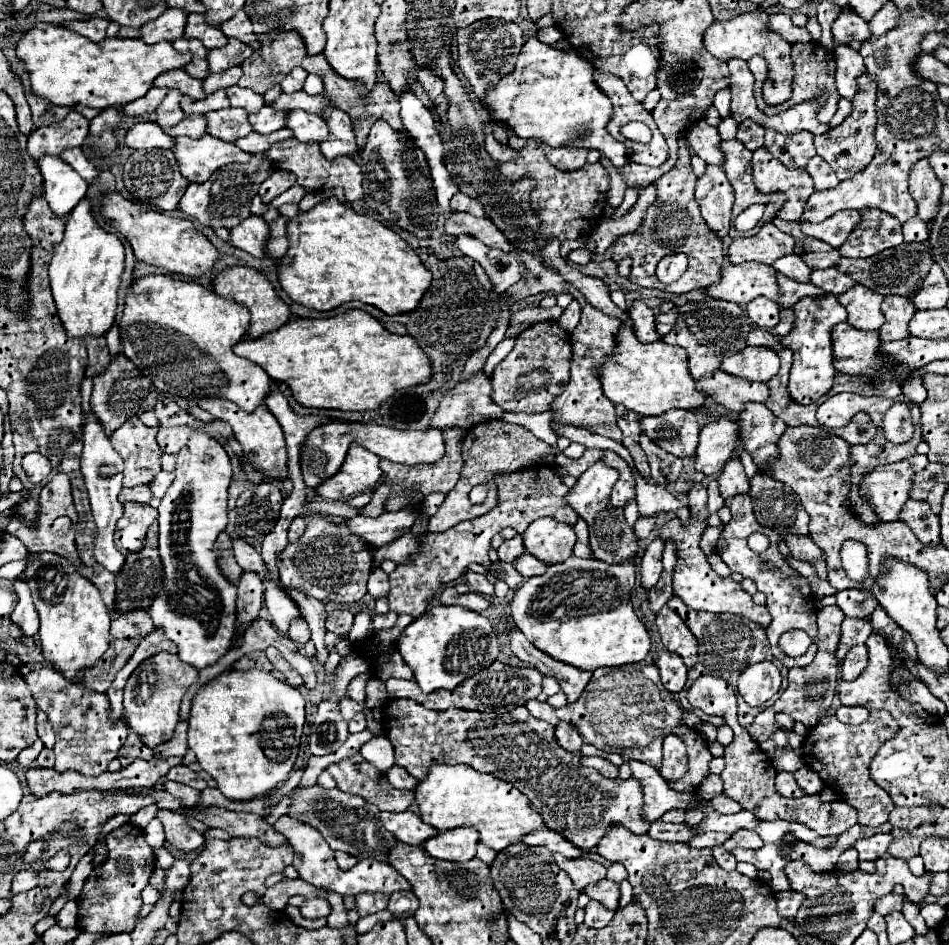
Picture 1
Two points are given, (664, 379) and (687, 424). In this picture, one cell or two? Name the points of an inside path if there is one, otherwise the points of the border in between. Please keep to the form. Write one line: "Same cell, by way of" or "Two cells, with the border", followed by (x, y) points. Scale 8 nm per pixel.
Two cells, with the border (638, 416), (657, 416), (663, 413), (667, 413), (667, 411), (675, 409), (692, 410)

